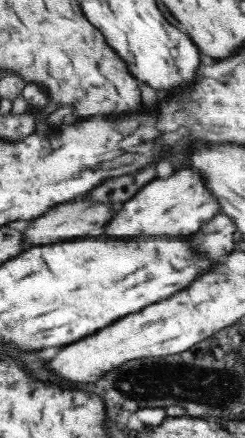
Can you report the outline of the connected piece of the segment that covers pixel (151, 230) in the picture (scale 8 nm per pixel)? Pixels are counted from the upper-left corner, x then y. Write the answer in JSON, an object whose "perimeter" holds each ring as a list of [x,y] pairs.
{"perimeter":[[[182,169],[168,179],[156,179],[148,183],[134,199],[130,199],[124,205],[122,213],[116,215],[106,235],[112,237],[190,235],[202,229],[218,214],[222,214],[222,206],[218,197],[211,193],[206,185],[206,178],[192,169]]]}

